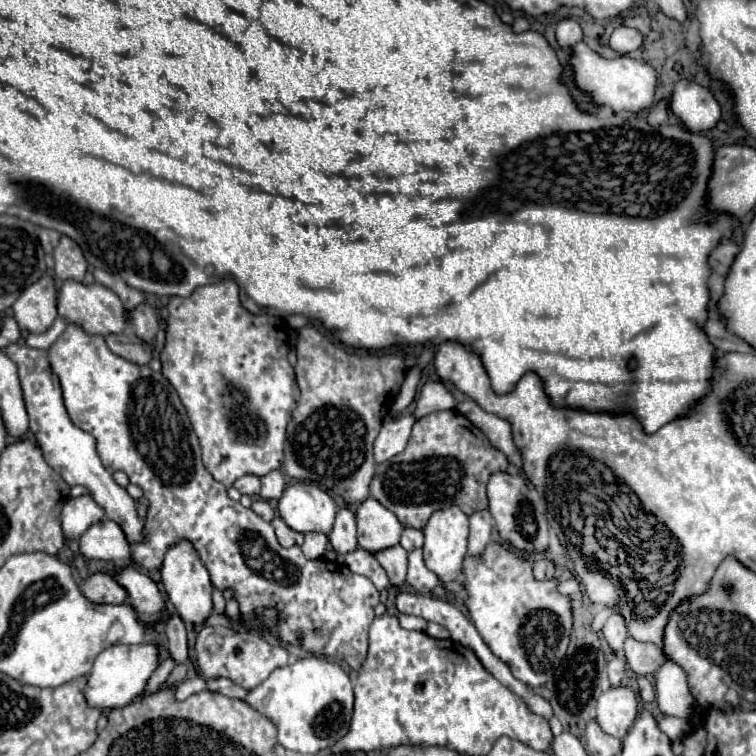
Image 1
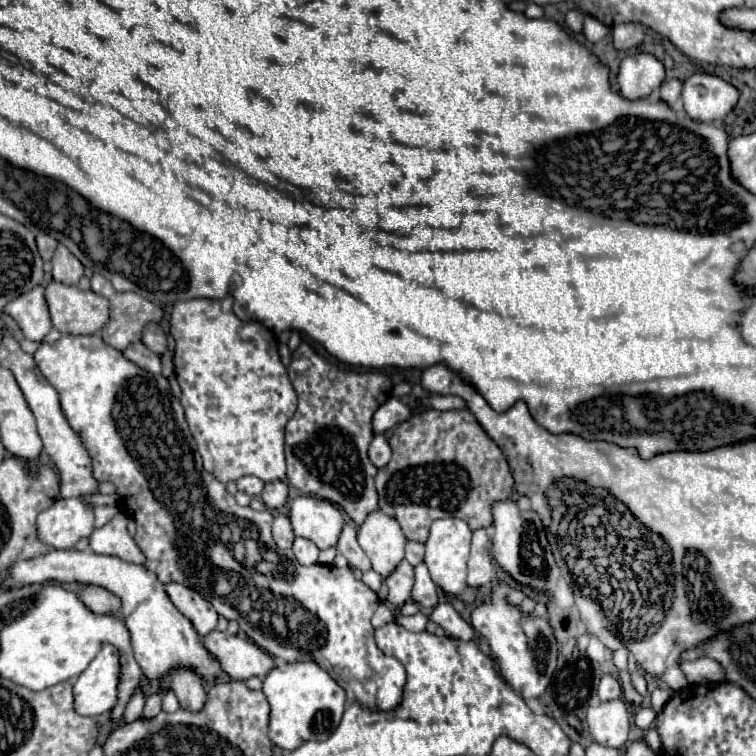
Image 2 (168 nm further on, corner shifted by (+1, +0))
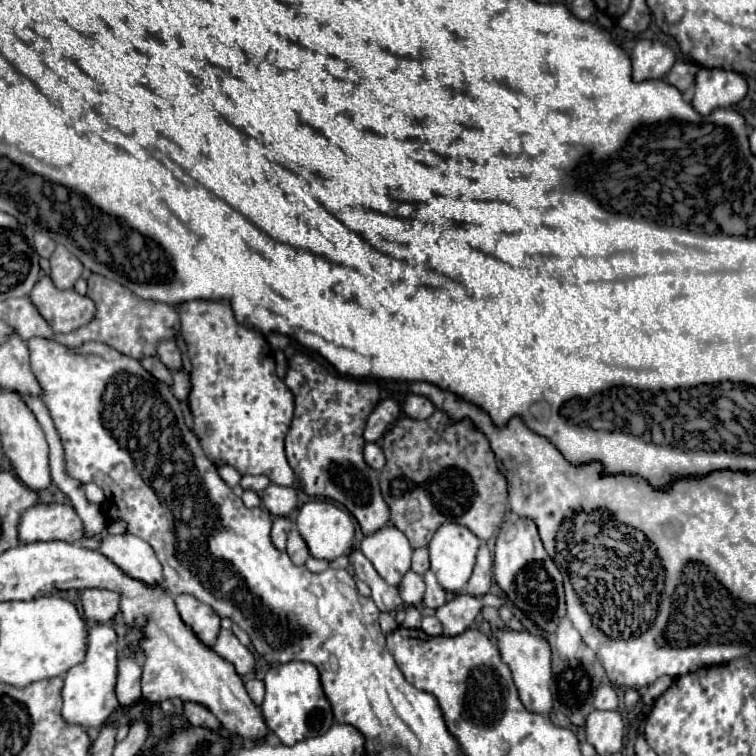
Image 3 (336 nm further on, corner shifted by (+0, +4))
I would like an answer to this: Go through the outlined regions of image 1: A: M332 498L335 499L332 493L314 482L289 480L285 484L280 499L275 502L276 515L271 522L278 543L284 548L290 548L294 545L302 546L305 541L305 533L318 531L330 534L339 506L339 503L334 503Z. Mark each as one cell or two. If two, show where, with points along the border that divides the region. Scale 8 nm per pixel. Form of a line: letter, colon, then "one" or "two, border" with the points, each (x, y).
A: two, border (276, 515), (291, 529), (303, 534)

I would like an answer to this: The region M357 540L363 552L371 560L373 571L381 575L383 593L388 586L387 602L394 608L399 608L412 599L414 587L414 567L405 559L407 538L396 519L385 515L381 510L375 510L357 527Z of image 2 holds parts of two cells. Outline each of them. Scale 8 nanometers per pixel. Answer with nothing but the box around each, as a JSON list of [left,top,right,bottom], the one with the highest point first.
[[357,510,405,593],[386,558,414,608]]

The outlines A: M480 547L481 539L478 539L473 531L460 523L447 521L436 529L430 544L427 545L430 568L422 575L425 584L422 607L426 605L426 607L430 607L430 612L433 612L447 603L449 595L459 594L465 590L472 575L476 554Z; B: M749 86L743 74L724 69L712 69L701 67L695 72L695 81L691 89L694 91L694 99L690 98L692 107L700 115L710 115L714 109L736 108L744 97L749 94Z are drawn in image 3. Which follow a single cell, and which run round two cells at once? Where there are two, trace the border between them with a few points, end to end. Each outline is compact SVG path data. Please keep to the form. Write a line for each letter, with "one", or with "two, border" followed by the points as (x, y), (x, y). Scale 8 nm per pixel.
A: two, border (430, 568), (437, 583), (448, 595)
B: one

